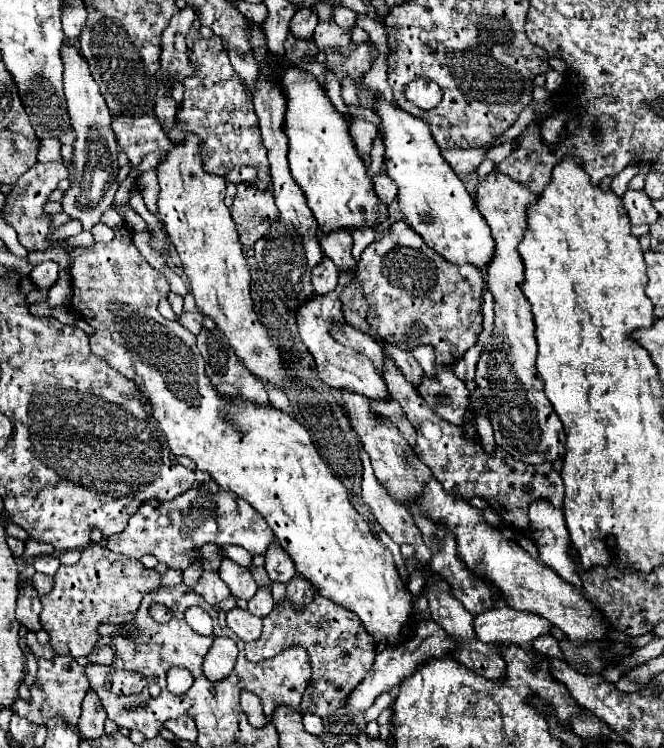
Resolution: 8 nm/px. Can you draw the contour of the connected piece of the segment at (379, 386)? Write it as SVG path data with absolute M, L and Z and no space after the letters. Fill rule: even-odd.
M344 272L340 274L338 280L338 288L326 296L312 296L306 304L300 306L298 316L296 316L296 324L302 336L302 342L308 346L310 354L316 360L316 368L318 368L318 376L332 388L348 388L354 390L358 394L364 394L370 400L386 400L390 398L388 390L386 390L386 382L382 380L382 376L378 374L376 366L370 362L370 358L366 358L364 354L358 354L358 350L350 350L342 344L338 344L330 334L330 324L332 322L344 322L342 320L342 312L340 312L340 292L346 286L346 282L350 282L350 274Z

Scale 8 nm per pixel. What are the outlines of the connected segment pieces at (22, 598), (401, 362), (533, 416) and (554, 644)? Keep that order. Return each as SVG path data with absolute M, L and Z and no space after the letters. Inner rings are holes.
M26 582L24 588L20 588L20 596L18 596L18 610L16 610L16 618L18 622L28 630L28 632L38 632L40 626L40 596L34 592L32 582Z
M386 342L386 350L388 350L388 354L394 358L396 366L404 372L406 380L408 380L414 388L418 388L418 382L422 382L422 376L424 376L424 372L422 372L422 368L420 368L418 360L416 360L412 354L408 354L408 352L396 348L396 346L390 344L390 342Z
M494 170L476 188L476 208L488 222L496 240L496 254L488 266L486 288L494 296L494 330L488 344L482 348L476 364L476 386L482 392L482 400L488 418L494 426L494 440L514 460L526 464L542 464L564 458L564 426L554 414L550 400L544 394L544 382L536 370L536 336L530 302L522 294L524 262L518 254L518 244L526 232L526 208L538 196L520 182L514 182L508 174Z
M542 636L542 638L536 638L532 642L534 650L538 650L542 656L556 656L556 658L562 658L562 652L558 648L558 640L552 638L552 636Z

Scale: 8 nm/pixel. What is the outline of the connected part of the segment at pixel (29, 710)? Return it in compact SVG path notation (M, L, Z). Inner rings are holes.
M56 656L52 660L38 658L38 674L36 674L36 678L38 678L36 684L30 688L32 698L28 702L22 700L22 698L18 698L14 702L14 706L12 706L14 714L30 720L32 724L42 724L48 718L62 716L70 724L70 728L74 732L78 732L76 724L78 724L78 716L80 716L80 704L82 704L86 692L90 690L90 682L86 678L84 666L80 666L70 656Z

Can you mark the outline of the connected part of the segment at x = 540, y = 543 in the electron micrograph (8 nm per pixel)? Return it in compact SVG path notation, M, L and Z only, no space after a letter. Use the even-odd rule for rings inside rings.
M540 498L528 506L528 518L528 538L536 544L540 560L550 566L560 578L580 588L582 584L576 562L568 554L570 538L564 524L564 512L552 506L548 500Z

